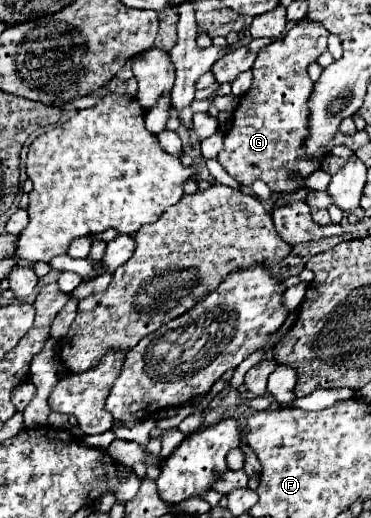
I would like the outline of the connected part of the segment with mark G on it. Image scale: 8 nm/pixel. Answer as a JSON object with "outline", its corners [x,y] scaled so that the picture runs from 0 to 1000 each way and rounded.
{"outline":[[[817,35],[817,39],[795,42],[795,50],[774,62],[768,73],[741,77],[741,81],[730,81],[698,97],[693,116],[677,131],[682,135],[682,166],[666,181],[650,185],[644,205],[623,228],[623,247],[606,259],[601,290],[585,301],[590,317],[644,355],[677,359],[677,351],[698,344],[698,347],[720,351],[736,371],[790,371],[806,363],[806,355],[779,347],[784,332],[801,332],[811,340],[833,340],[844,328],[860,324],[854,313],[811,309],[811,301],[817,301],[811,297],[811,270],[827,259],[827,232],[833,232],[827,189],[833,189],[838,170],[844,170],[844,158],[827,143],[827,127],[838,120],[849,120],[881,97],[881,73],[887,73],[887,62],[871,58],[865,42],[833,42],[833,35]]]}

